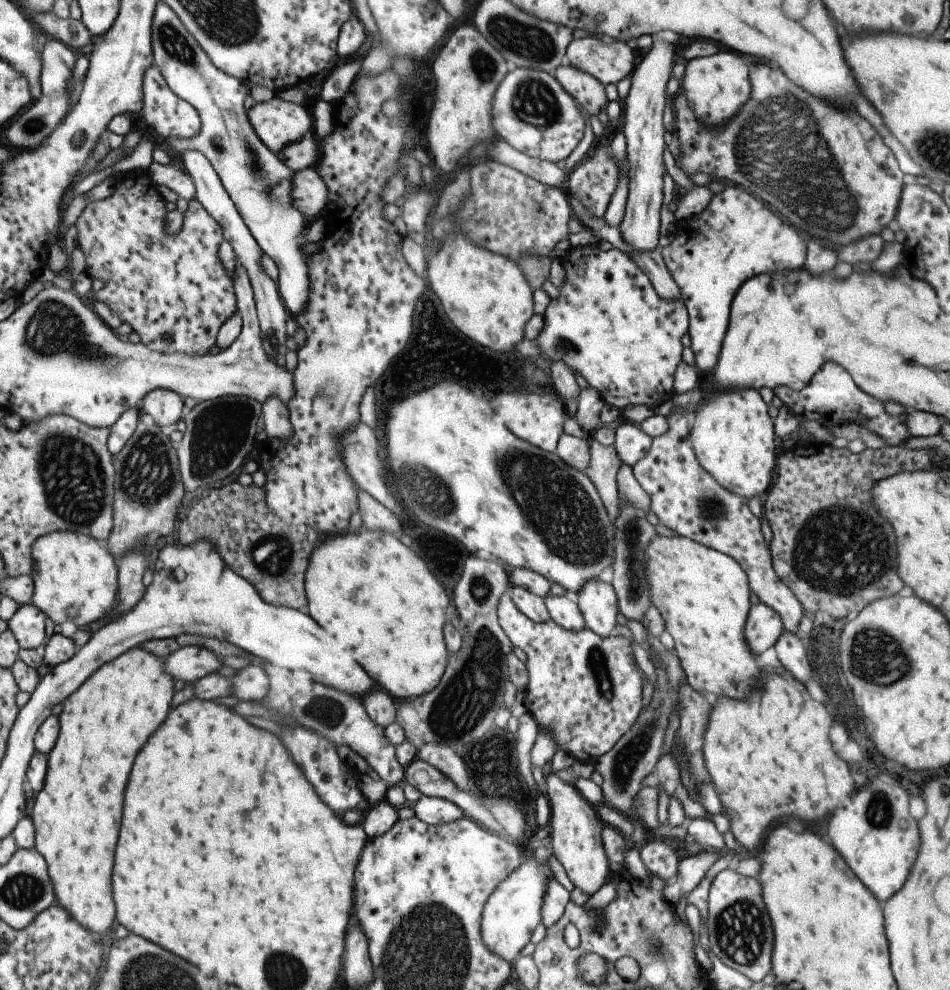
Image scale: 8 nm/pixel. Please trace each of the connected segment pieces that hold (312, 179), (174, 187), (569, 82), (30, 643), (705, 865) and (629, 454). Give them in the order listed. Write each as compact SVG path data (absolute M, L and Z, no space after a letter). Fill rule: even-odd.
M309 168L297 172L293 178L293 210L301 210L309 218L317 218L327 204L327 188L319 178L317 170ZM295 196L295 198L293 198Z
M151 162L146 169L157 187L166 186L179 198L186 201L194 197L195 189L191 177L181 168L173 166L173 164L161 165Z
M559 65L555 70L555 80L567 91L589 116L597 116L608 103L604 86L590 74L585 74L573 66Z
M31 604L20 605L6 623L20 649L39 650L46 640L47 616Z
M701 849L695 855L679 859L677 876L667 881L667 886L663 886L667 900L675 906L677 898L698 886L711 865L718 859L718 854L710 849Z
M633 422L623 423L615 429L612 447L622 464L628 464L630 467L637 464L641 458L645 458L649 444L651 444L650 436Z

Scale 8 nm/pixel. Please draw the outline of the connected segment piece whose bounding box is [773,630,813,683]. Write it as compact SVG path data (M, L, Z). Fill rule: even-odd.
M781 630L773 648L780 666L783 666L797 682L803 683L813 678L805 655L806 647L799 635Z

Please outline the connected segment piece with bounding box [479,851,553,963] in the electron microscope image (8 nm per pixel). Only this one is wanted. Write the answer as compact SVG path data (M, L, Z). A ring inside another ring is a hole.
M524 854L515 872L509 872L499 886L489 894L482 908L480 919L481 942L489 952L497 954L505 962L512 963L531 938L535 926L541 923L541 904L547 890L547 882L553 878L547 861L537 862L533 854Z

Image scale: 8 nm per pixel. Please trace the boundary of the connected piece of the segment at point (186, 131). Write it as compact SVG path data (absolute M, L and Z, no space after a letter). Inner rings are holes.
M154 63L145 70L141 80L141 110L138 114L145 122L145 126L152 128L157 134L157 139L165 137L191 138L199 134L200 118L191 104L187 104L175 96L166 86L161 73Z

